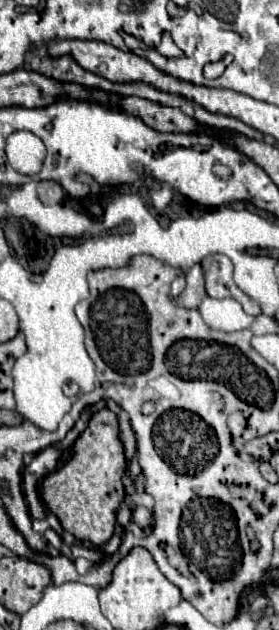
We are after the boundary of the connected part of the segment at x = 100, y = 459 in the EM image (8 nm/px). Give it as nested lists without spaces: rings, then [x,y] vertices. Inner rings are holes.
[[[102,408],[90,418],[86,430],[74,442],[72,458],[44,478],[40,486],[42,502],[52,514],[58,516],[62,528],[68,530],[76,540],[102,546],[114,532],[114,512],[124,496],[124,486],[120,482],[124,470],[126,458],[118,440],[116,414],[108,408]]]

